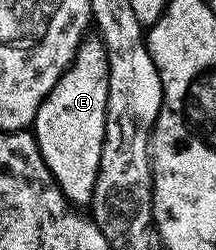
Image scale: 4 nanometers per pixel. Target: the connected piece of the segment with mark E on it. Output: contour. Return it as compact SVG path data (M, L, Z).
M88 35L76 48L76 58L72 64L58 79L58 83L54 83L42 107L38 107L34 122L34 136L42 159L64 196L76 207L87 206L94 195L94 183L98 179L98 167L102 159L107 98L106 47L99 36Z

